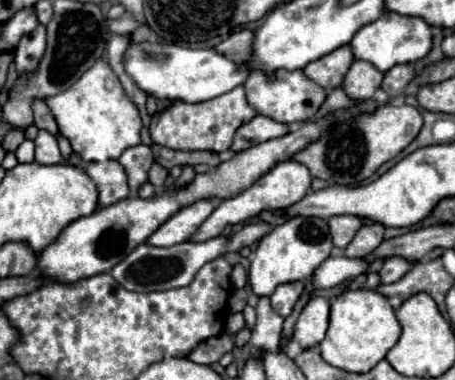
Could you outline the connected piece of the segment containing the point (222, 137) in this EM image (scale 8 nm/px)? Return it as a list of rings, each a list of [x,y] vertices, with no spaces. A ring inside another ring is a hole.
[[[240,85],[216,99],[196,103],[196,105],[174,101],[168,109],[156,115],[152,129],[150,129],[150,137],[152,137],[152,143],[158,143],[168,149],[222,153],[230,149],[238,127],[242,127],[246,121],[252,121],[254,117],[256,117],[256,109],[246,101],[244,87]]]

